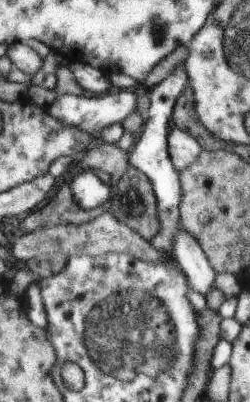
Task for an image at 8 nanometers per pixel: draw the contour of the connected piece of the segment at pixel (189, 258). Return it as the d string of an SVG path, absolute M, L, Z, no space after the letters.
M181 226L174 233L172 257L179 269L183 271L183 275L187 276L187 283L191 284L191 289L204 297L204 293L214 285L216 272L210 266L198 240Z

